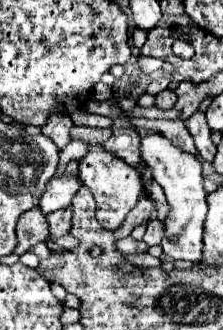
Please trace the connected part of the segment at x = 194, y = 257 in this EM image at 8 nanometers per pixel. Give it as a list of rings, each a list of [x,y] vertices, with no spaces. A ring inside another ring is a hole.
[[[149,133],[139,143],[141,159],[153,169],[155,181],[163,187],[165,197],[171,205],[169,217],[165,221],[165,237],[163,237],[163,253],[171,259],[187,259],[191,263],[199,263],[203,259],[201,255],[201,235],[203,235],[203,221],[207,213],[207,193],[203,189],[203,177],[201,177],[201,161],[185,153],[181,147],[173,145],[169,139],[165,139],[159,133]]]

